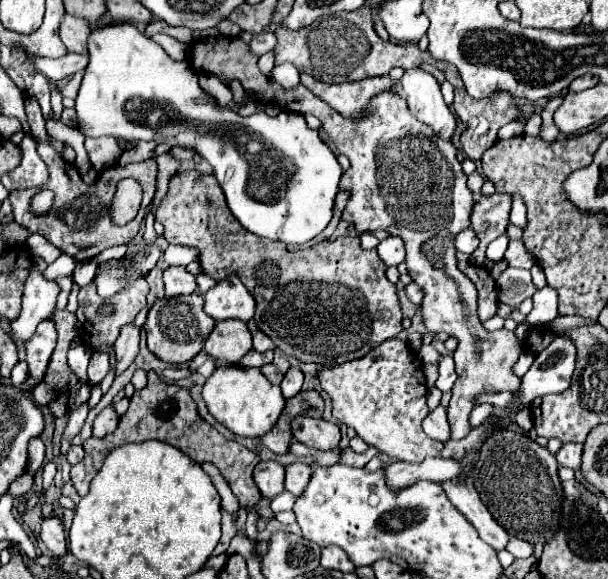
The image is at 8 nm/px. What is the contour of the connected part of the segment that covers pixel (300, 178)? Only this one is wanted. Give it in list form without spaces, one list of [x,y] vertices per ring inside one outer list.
[[[112,23],[112,25],[104,25],[100,29],[94,29],[90,33],[88,39],[88,67],[76,97],[76,113],[78,113],[78,127],[86,137],[102,137],[102,135],[112,135],[112,137],[120,137],[126,141],[156,141],[156,143],[168,143],[168,145],[180,145],[180,147],[194,147],[198,155],[202,155],[212,167],[214,167],[214,175],[218,177],[218,183],[226,195],[228,207],[232,211],[232,215],[240,221],[240,225],[248,231],[252,231],[258,237],[266,237],[272,241],[282,241],[286,245],[302,245],[308,243],[310,239],[314,239],[318,233],[322,233],[326,229],[326,225],[332,219],[332,209],[334,209],[334,199],[338,195],[338,183],[342,177],[342,167],[336,159],[336,155],[330,151],[330,147],[320,139],[318,131],[310,129],[304,121],[302,115],[292,113],[292,111],[282,111],[278,117],[270,117],[266,115],[266,111],[258,111],[250,117],[240,117],[238,113],[224,109],[220,105],[216,105],[216,101],[212,97],[208,97],[200,87],[198,87],[198,73],[190,67],[188,61],[174,61],[172,57],[166,55],[166,51],[154,43],[150,37],[142,35],[132,23]]]

